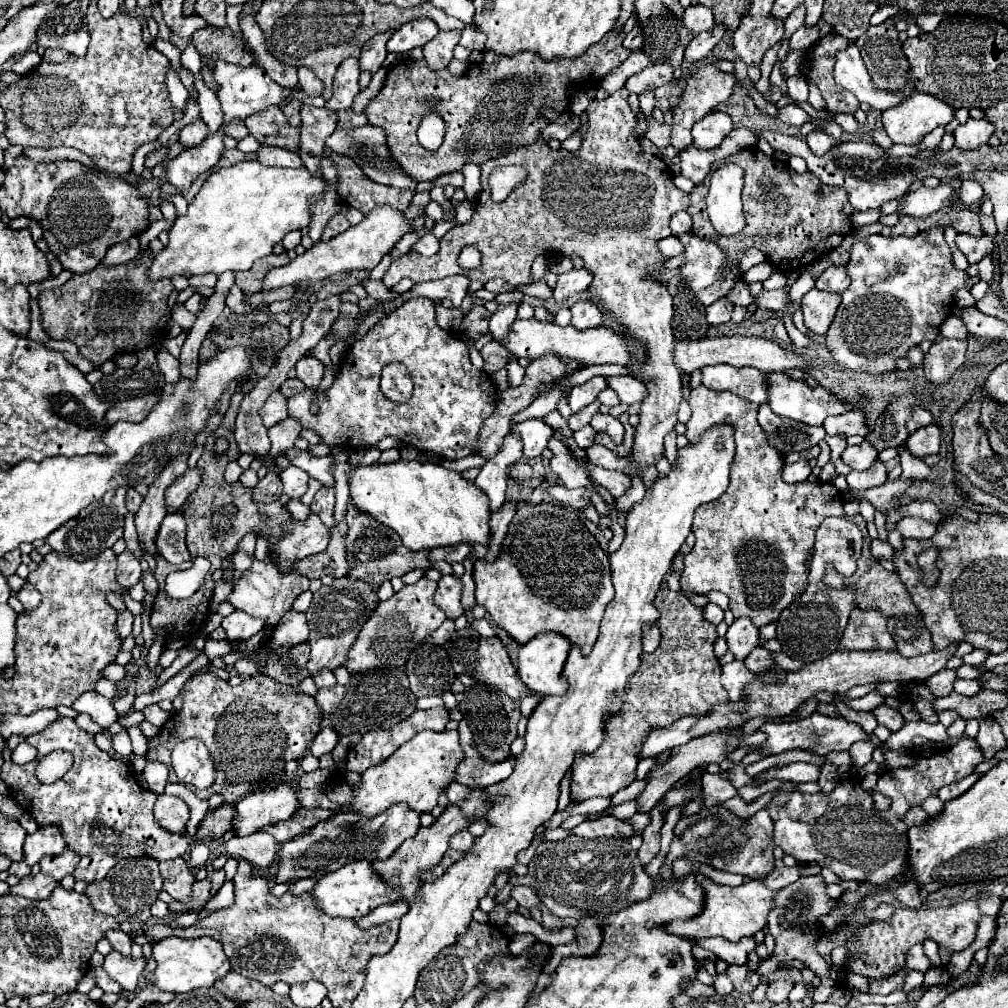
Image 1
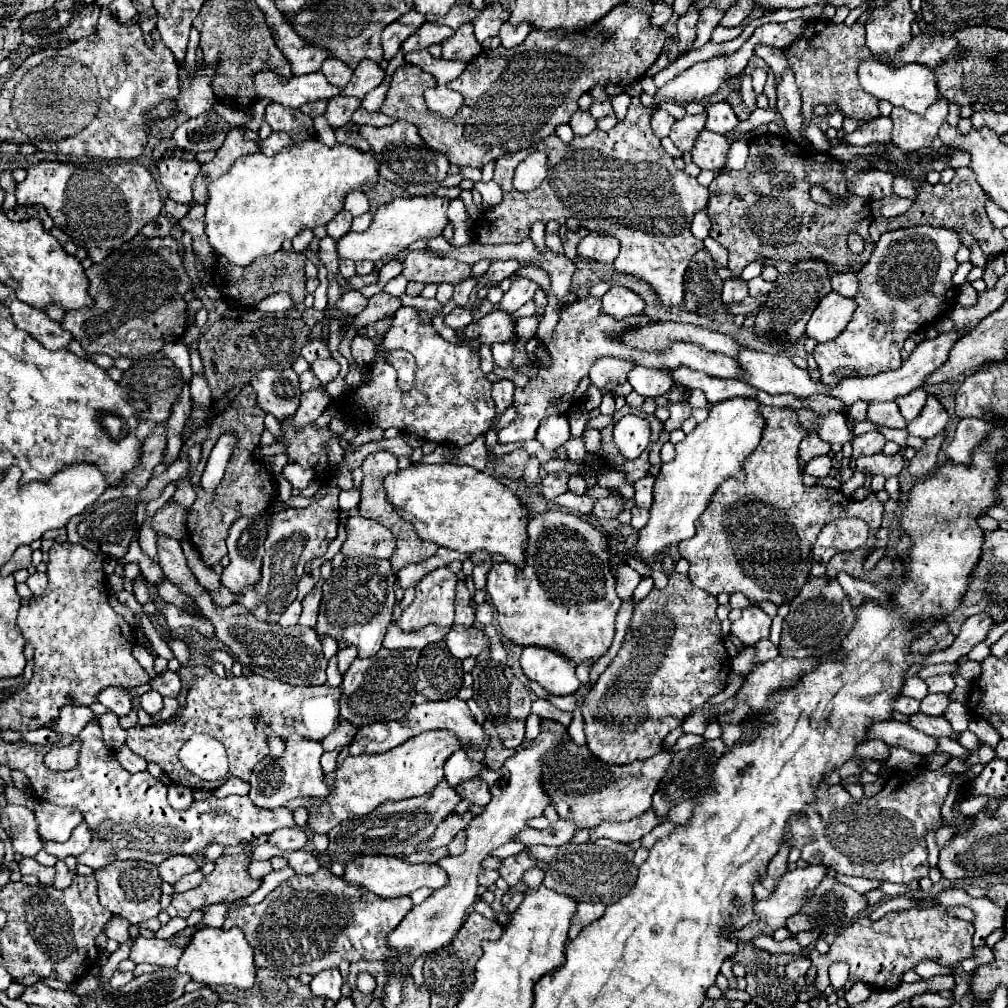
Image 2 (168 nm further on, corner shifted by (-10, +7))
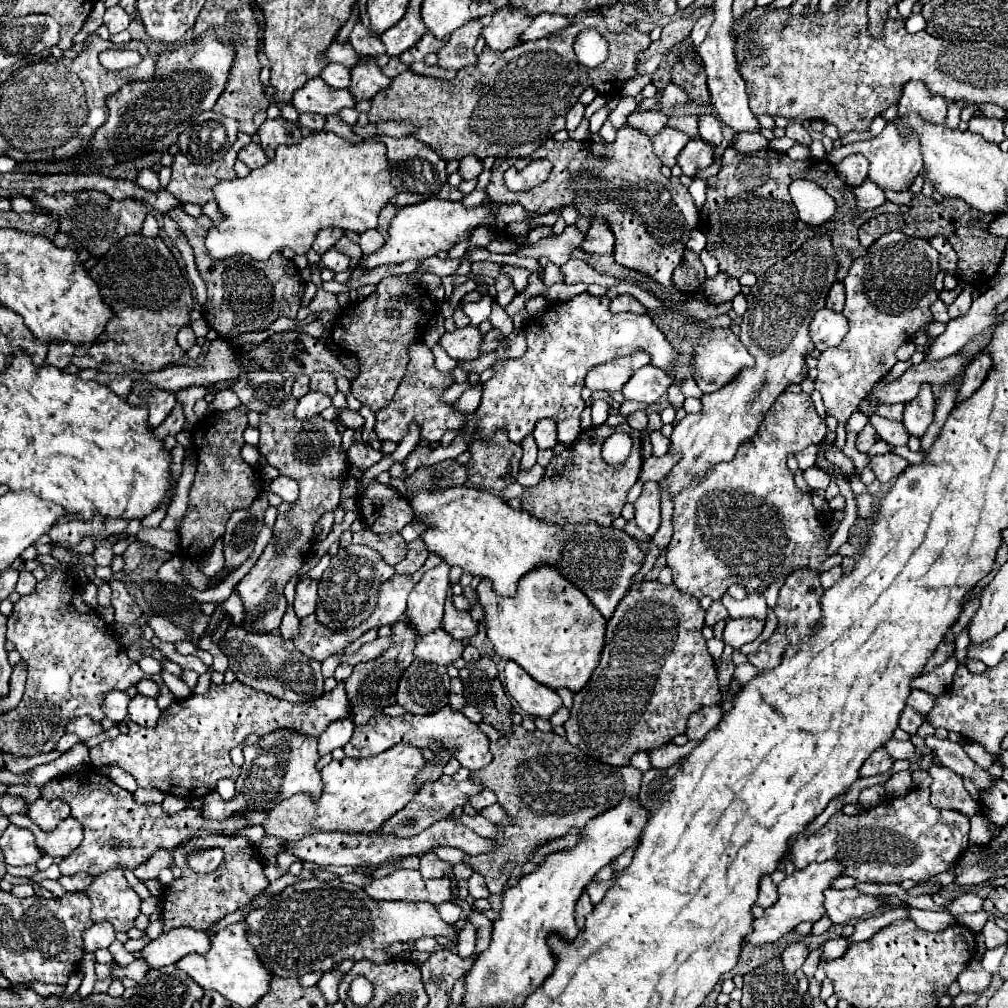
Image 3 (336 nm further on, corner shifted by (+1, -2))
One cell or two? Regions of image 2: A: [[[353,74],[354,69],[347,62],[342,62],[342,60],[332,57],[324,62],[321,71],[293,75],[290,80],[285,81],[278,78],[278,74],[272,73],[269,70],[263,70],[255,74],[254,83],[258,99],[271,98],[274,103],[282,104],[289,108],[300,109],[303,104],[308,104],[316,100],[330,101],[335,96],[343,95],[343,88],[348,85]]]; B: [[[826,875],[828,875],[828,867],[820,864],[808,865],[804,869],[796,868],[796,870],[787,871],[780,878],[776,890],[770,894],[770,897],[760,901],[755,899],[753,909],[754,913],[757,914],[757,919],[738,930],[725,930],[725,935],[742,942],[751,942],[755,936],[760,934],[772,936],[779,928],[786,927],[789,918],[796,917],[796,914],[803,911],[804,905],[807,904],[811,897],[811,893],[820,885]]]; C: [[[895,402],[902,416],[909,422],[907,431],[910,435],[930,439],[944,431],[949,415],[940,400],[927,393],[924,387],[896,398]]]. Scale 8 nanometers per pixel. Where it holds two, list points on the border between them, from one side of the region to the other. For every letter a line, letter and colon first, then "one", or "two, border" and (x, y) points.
A: two, border (321, 71), (333, 85), (338, 85), (342, 89)
B: one
C: two, border (927, 393), (922, 408), (916, 417), (909, 422)

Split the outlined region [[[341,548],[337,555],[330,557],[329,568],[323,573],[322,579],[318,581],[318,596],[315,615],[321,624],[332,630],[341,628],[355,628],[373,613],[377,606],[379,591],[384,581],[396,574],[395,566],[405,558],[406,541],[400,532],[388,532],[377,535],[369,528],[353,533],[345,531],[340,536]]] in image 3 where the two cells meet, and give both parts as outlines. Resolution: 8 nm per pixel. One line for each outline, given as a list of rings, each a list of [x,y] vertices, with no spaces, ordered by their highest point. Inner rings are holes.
[[[369,528],[353,533],[345,531],[340,536],[341,548],[346,549],[353,545],[366,545],[378,551],[381,560],[387,565],[396,566],[405,558],[406,541],[404,541],[400,532],[388,532],[377,535]]]
[[[353,545],[346,549],[339,549],[337,555],[330,557],[329,568],[323,573],[322,579],[318,581],[318,596],[315,615],[321,624],[332,630],[341,628],[355,628],[373,613],[377,606],[379,591],[384,581],[396,574],[395,566],[387,565],[381,560],[378,551],[366,545]]]

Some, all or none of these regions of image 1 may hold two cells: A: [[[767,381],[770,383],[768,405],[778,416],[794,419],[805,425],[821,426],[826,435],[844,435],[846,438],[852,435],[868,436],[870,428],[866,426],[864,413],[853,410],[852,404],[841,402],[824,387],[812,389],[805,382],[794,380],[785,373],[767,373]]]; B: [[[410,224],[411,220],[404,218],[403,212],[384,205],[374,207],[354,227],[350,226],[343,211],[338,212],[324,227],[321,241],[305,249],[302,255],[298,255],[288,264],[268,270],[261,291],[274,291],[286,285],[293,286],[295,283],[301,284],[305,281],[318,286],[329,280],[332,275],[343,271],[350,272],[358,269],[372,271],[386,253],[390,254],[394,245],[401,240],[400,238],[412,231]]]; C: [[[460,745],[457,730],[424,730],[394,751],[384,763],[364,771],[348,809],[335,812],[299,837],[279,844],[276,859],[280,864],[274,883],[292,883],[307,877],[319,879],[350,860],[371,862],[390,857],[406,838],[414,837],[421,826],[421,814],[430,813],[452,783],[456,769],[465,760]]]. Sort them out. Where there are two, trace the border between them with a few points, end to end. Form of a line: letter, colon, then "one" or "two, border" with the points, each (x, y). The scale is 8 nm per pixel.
A: two, border (852, 410), (829, 415), (821, 425)
B: two, border (350, 227), (331, 238), (322, 240)
C: two, border (348, 809), (366, 816), (374, 816), (392, 804), (402, 801), (420, 814)

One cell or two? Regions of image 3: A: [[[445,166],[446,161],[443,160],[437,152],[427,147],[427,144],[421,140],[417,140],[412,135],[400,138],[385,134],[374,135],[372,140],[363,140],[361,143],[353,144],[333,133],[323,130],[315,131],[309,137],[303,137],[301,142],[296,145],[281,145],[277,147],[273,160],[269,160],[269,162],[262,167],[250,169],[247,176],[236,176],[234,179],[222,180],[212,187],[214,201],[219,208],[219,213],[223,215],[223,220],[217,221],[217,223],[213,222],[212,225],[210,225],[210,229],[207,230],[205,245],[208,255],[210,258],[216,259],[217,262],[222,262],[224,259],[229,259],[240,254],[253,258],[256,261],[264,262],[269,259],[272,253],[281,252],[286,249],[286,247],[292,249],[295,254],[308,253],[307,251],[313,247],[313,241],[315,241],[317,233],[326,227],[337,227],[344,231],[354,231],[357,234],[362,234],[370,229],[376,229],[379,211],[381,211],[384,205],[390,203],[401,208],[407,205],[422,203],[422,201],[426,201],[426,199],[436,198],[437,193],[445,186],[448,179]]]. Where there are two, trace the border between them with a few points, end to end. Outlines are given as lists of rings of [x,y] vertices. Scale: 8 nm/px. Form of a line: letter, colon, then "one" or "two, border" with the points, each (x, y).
A: two, border (372, 140), (379, 140), (385, 147), (389, 181), (395, 192), (389, 202)

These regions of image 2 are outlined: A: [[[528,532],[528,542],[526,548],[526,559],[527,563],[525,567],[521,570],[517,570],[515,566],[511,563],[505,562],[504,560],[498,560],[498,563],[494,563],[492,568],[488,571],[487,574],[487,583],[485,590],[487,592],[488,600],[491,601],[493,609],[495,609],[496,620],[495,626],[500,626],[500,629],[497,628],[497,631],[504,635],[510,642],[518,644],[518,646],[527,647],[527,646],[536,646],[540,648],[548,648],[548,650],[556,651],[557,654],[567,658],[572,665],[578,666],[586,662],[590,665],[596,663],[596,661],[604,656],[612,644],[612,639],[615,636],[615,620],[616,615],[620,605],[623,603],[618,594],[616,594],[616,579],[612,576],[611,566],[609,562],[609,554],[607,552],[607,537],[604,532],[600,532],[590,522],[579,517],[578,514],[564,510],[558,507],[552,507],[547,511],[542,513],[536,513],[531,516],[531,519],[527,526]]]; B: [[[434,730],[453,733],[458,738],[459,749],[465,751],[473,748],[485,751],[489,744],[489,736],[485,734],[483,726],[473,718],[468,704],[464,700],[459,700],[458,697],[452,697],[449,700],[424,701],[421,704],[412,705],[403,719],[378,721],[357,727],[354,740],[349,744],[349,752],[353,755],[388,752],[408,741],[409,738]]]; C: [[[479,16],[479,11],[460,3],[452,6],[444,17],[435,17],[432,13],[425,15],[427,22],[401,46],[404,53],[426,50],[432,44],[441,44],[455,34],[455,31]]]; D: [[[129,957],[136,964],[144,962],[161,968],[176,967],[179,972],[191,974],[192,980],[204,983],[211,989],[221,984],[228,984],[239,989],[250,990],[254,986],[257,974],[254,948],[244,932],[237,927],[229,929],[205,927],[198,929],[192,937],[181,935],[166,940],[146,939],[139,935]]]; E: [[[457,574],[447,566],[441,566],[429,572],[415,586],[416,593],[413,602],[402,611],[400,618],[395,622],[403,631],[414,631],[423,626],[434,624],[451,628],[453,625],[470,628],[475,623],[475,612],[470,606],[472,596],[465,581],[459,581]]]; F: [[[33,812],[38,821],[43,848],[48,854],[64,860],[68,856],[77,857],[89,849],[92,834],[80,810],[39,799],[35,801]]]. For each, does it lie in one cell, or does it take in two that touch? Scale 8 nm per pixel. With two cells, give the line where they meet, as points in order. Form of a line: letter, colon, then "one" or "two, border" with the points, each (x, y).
A: one
B: one
C: two, border (427, 22), (442, 22), (455, 30)
D: two, border (191, 937), (187, 946), (179, 955), (176, 967)
E: two, border (459, 581), (455, 585), (453, 624)
F: two, border (82, 820), (71, 831), (65, 841), (50, 840), (44, 843)

